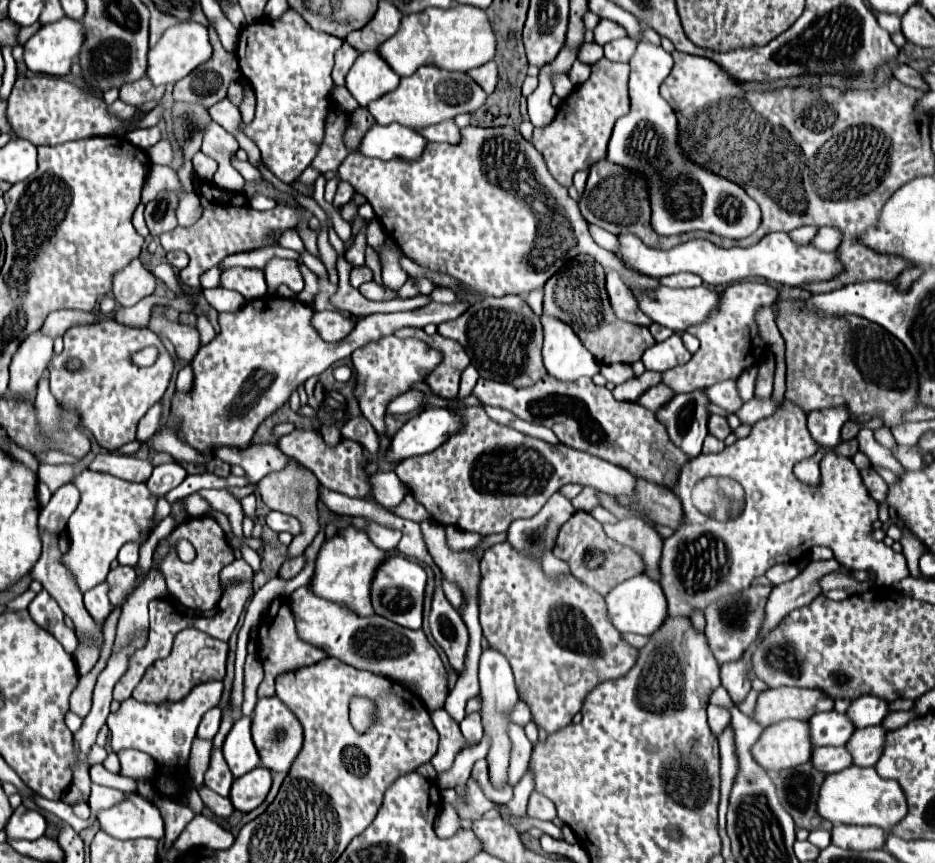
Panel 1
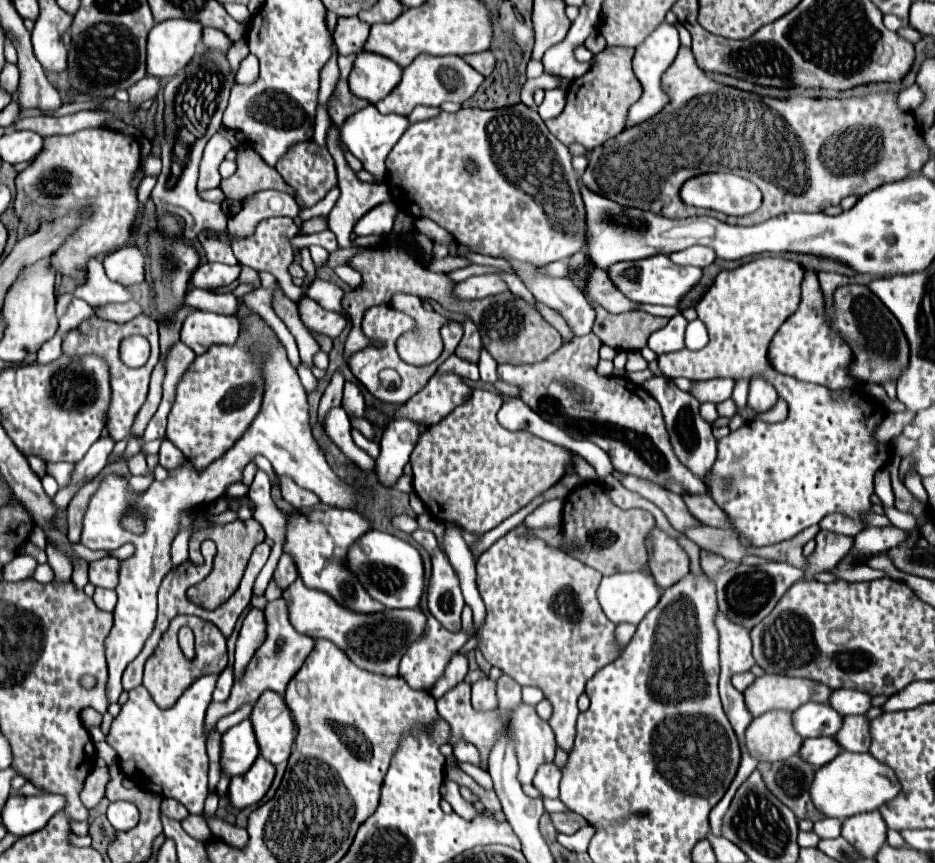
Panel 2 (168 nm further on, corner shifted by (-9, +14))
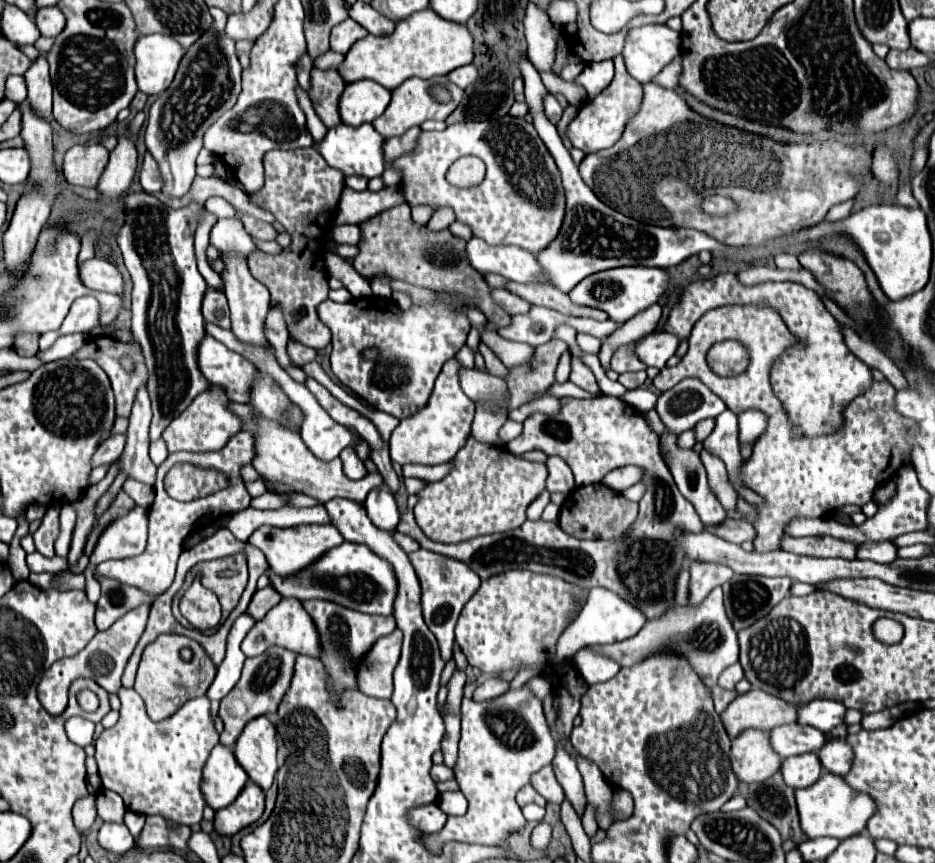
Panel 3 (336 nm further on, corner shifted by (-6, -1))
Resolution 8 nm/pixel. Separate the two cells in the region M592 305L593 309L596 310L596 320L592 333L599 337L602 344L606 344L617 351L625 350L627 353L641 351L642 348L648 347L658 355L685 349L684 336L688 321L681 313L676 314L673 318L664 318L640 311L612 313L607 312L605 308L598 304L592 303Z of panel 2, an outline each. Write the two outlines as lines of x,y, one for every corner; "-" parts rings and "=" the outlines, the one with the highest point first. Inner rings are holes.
598,304
592,305
596,310
592,333
599,337
602,344
627,353
648,347
648,336
665,327
670,319
640,311
612,313
=
676,314
669,319
665,327
653,331
653,334
648,336
648,348
658,355
685,349
684,336
687,325
688,321
683,314

